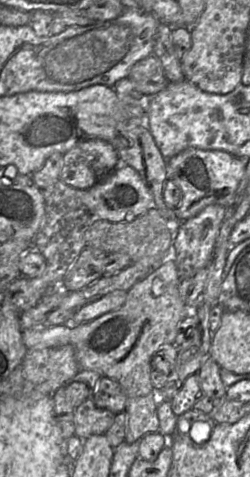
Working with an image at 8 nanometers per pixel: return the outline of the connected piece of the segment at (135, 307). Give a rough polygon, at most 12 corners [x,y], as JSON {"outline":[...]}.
{"outline":[[171,256],[117,310],[22,329],[126,392],[128,444],[159,431],[151,359],[190,312]]}

